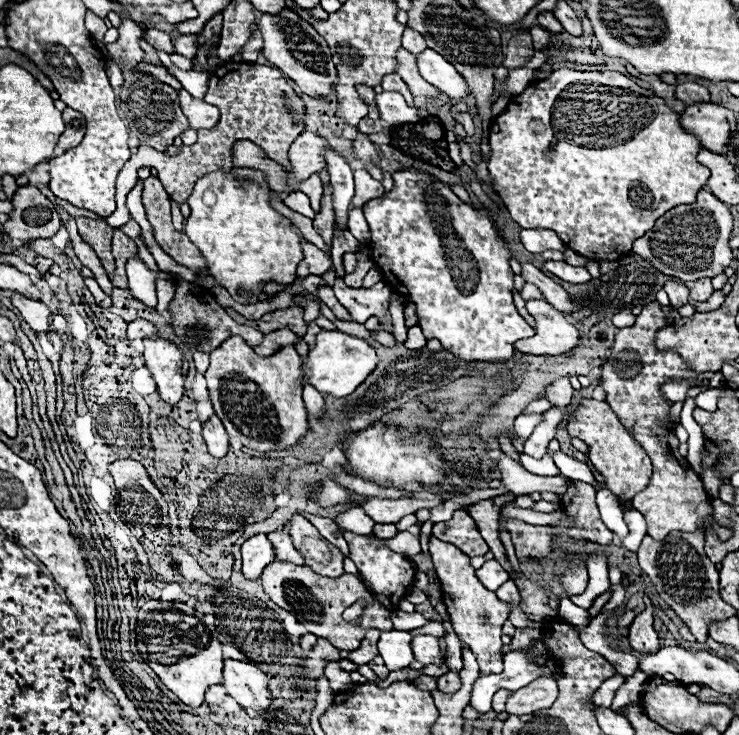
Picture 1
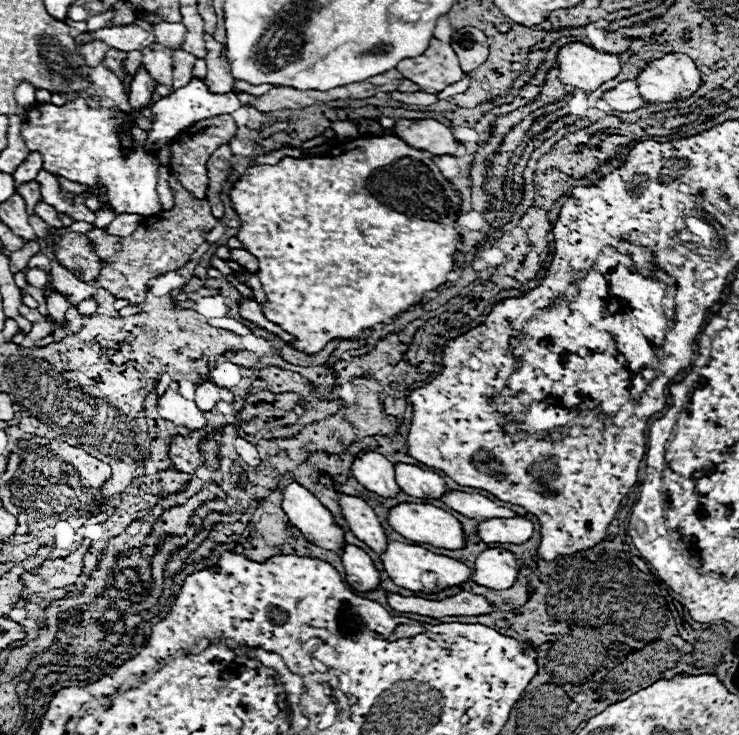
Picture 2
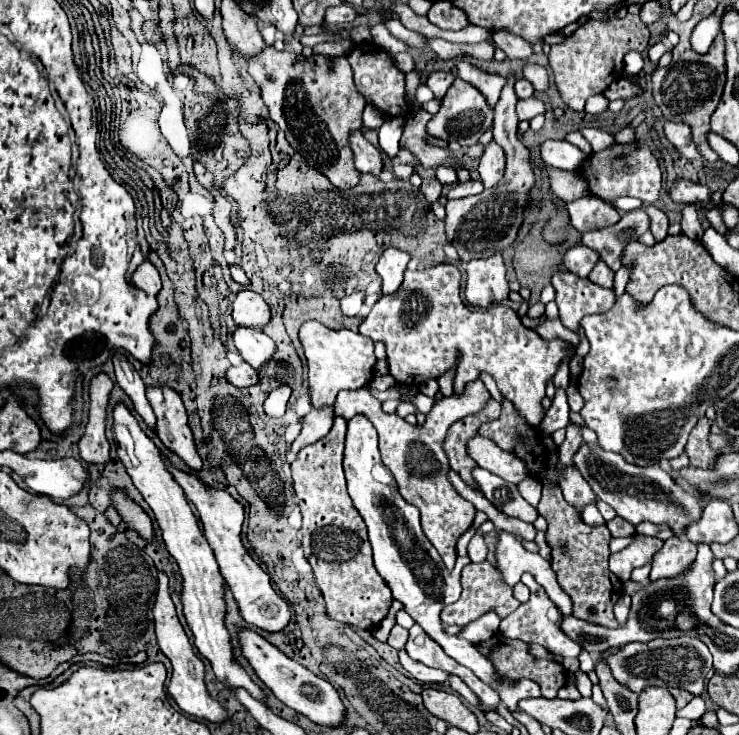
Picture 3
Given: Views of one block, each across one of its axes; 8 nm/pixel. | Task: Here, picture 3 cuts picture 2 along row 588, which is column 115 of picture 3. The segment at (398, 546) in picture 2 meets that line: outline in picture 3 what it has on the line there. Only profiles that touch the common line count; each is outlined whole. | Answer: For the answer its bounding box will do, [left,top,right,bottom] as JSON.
[113,404,266,704]

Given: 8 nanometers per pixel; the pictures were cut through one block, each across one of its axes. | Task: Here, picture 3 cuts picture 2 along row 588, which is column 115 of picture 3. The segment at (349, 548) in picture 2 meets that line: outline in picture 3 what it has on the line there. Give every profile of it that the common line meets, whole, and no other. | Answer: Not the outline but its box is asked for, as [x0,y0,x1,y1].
[112,354,156,432]

